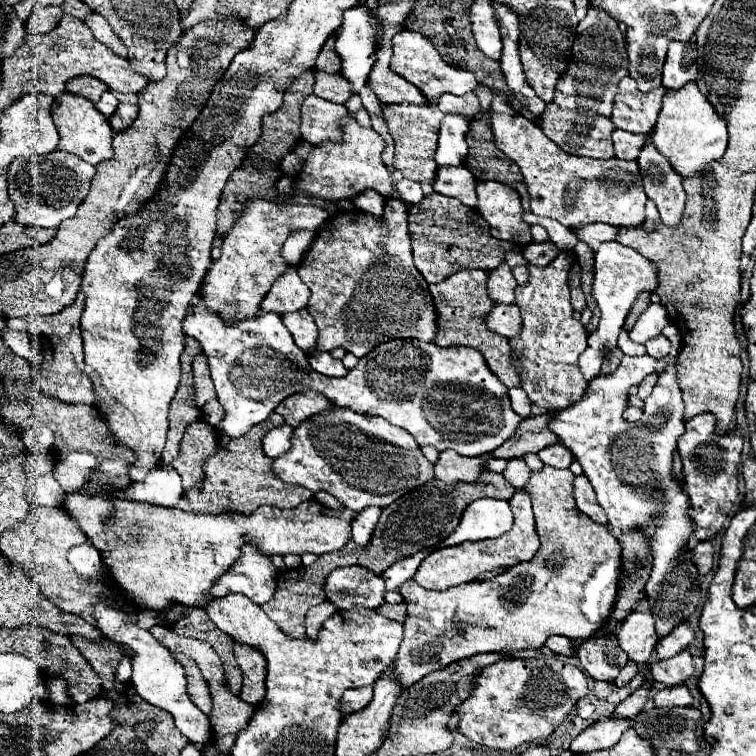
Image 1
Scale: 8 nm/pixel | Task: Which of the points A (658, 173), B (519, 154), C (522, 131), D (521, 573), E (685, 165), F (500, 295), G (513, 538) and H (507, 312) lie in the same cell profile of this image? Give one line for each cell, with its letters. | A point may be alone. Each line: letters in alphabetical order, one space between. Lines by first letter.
A
B C
D
E
F
G
H

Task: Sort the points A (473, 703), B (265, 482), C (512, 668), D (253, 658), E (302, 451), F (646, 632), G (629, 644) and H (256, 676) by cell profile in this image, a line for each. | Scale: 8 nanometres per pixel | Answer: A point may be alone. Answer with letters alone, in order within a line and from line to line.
A C
B
D H
E
F G

